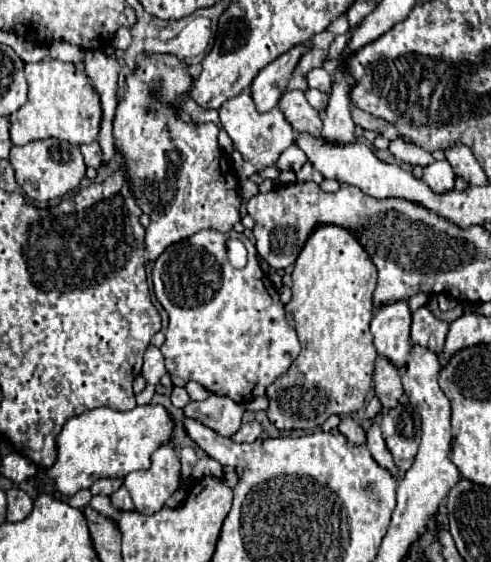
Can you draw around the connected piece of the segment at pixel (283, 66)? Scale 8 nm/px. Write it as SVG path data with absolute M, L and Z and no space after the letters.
M305 44L291 48L289 52L281 54L271 64L267 64L255 76L255 80L251 84L251 98L261 114L269 112L271 108L277 106L277 98L281 98L281 94L285 92L287 82L293 74L293 68L297 66L297 62L305 50L307 50Z

